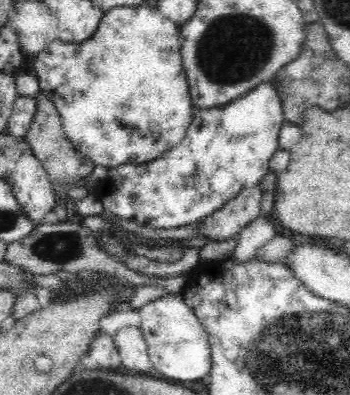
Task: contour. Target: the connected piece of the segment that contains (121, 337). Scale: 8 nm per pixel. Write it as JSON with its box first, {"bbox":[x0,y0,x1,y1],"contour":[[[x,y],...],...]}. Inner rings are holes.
{"bbox":[113,326,153,373],"contour":[[[139,326],[120,328],[113,336],[122,367],[130,373],[148,373],[153,369],[147,345]]]}

